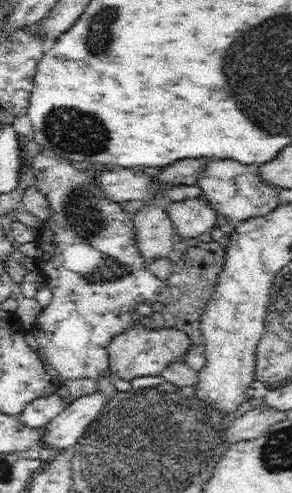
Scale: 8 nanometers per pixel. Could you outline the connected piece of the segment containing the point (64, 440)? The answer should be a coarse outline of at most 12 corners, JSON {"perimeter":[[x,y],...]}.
{"perimeter":[[101,392],[73,400],[43,429],[42,444],[72,448],[101,414]]}

